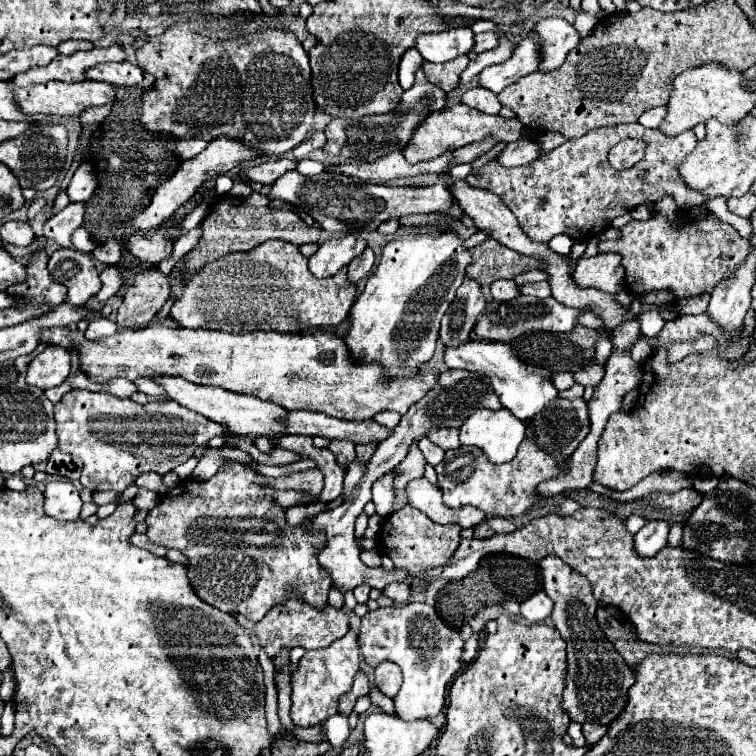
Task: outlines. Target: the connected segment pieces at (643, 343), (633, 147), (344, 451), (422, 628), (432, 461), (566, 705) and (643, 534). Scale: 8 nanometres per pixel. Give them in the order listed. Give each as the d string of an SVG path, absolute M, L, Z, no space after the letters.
M640 339L632 348L631 350L631 357L637 363L645 362L652 353L652 347L650 347L647 339Z
M624 139L610 151L610 165L618 171L634 167L642 159L642 143L638 139Z
M330 441L330 451L336 455L336 461L342 467L342 471L346 471L346 467L350 465L350 461L356 459L356 451L354 451L354 445L352 443Z
M408 603L408 605L394 605L394 607L378 607L376 611L368 611L362 617L360 633L358 633L358 645L362 659L376 667L380 661L394 661L400 665L404 673L402 689L398 691L398 717L404 721L414 719L432 719L436 717L444 703L446 703L446 687L450 685L452 677L462 669L462 653L464 653L464 639L458 629L448 627L436 609L426 603Z
M428 437L418 441L418 449L424 453L424 457L426 457L428 465L432 465L432 467L436 467L436 465L444 459L444 451L442 451L438 445L430 443L430 439L428 439Z
M550 555L540 563L544 575L544 591L554 601L552 621L566 641L566 687L562 695L562 709L576 723L606 723L610 725L628 703L628 689L634 685L634 671L626 665L622 655L606 639L596 623L596 599L590 583L574 569L566 567L562 559Z
M648 521L634 535L634 551L640 557L654 557L658 551L666 547L668 539L668 523L666 521Z

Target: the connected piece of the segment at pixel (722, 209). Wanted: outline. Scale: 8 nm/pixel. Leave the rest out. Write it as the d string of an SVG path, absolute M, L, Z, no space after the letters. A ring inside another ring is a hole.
M710 199L706 205L708 205L708 209L710 209L718 219L722 219L724 223L730 223L730 225L736 223L738 217L736 217L734 213L728 211L728 207L726 207L726 199Z

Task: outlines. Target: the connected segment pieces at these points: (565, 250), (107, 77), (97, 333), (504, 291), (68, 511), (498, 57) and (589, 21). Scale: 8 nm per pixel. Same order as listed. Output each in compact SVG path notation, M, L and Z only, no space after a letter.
M556 235L548 245L550 245L552 251L556 251L556 253L560 253L560 255L570 255L570 249L572 249L572 245L574 245L574 239L570 239L570 237L566 237L566 235Z
M104 63L102 67L94 67L94 71L88 71L88 79L106 81L114 87L138 87L142 91L154 87L154 77L132 63Z
M94 317L90 323L88 323L88 329L86 329L86 339L100 339L100 337L106 337L106 335L114 335L118 331L118 325L108 319L108 317Z
M498 279L490 285L490 291L492 291L492 297L498 299L498 301L510 301L514 297L520 295L520 289L514 281L506 281L506 279Z
M52 481L44 489L44 511L46 515L60 519L60 521L72 521L80 517L82 499L78 495L78 489L70 481Z
M500 35L500 37L498 37L498 45L496 45L494 49L484 51L482 55L478 55L478 57L466 67L466 71L462 73L460 85L468 83L468 81L470 81L472 77L476 77L482 69L486 69L486 67L490 67L490 65L504 63L506 59L512 57L512 51L514 51L514 45L512 45L512 41L508 39L508 35Z
M578 13L578 17L576 17L576 21L574 21L574 25L578 25L578 35L580 35L580 39L584 39L584 37L588 37L592 31L594 31L594 25L598 23L598 19L594 17L594 15L590 15L590 13Z

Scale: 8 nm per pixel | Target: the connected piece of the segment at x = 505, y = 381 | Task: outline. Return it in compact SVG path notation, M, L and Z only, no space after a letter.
M470 339L470 343L464 343L462 347L446 347L444 357L450 369L466 369L466 371L484 373L490 379L490 385L496 391L502 407L508 409L520 421L528 421L532 415L542 411L542 407L546 407L550 399L558 397L558 391L550 381L552 373L546 371L544 367L534 367L534 365L522 363L520 359L514 359L514 351L510 351L510 345L506 343Z

